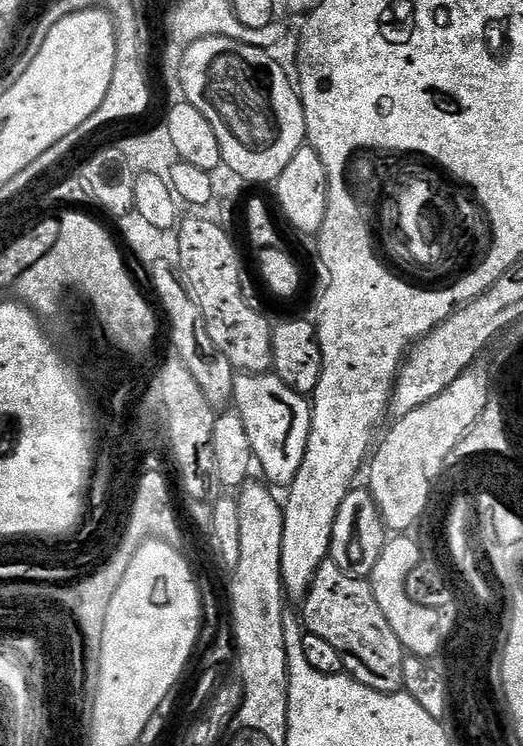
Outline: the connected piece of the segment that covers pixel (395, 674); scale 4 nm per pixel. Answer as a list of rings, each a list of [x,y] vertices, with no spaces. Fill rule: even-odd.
[[[327,559],[314,574],[314,582],[302,601],[302,624],[309,633],[330,642],[341,656],[343,671],[362,686],[379,692],[399,692],[403,689],[403,662],[406,657],[398,634],[390,630],[378,602],[374,602],[374,590],[367,579],[346,574]]]

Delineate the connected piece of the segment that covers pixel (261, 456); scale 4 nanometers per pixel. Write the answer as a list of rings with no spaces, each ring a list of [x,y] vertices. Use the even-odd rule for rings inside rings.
[[[271,371],[266,372],[241,372],[234,382],[234,394],[232,395],[234,411],[242,418],[246,426],[246,438],[250,438],[252,455],[255,463],[264,471],[263,479],[269,485],[284,484],[290,486],[298,474],[298,466],[302,466],[302,458],[306,458],[308,439],[312,429],[312,405],[309,397],[298,394],[282,382]]]

